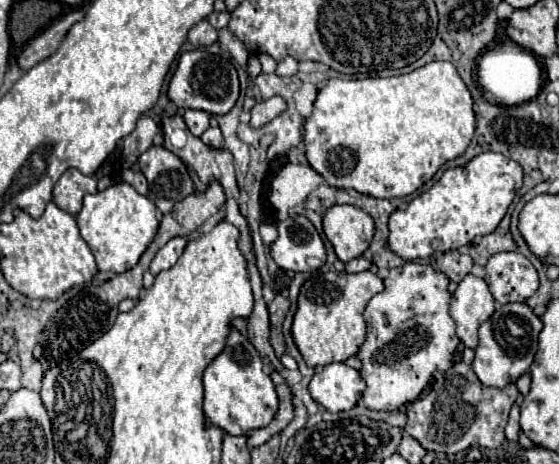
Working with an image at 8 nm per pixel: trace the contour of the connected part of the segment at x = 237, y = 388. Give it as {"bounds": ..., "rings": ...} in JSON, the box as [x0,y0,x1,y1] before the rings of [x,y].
{"bounds":[204,327,278,435],"rings":[[[236,327],[224,351],[204,371],[204,419],[208,427],[218,427],[228,435],[250,435],[266,427],[278,411],[278,395],[272,379],[262,369],[256,347]]]}

